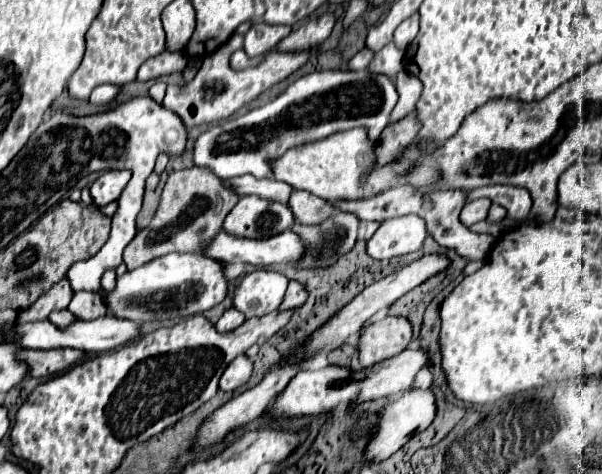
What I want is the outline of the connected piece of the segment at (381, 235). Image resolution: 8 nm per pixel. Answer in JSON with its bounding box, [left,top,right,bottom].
[367,215,427,259]

